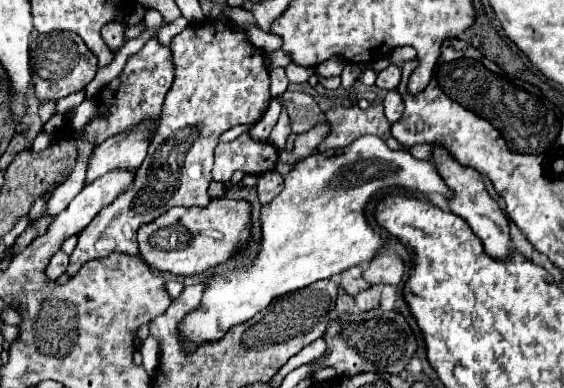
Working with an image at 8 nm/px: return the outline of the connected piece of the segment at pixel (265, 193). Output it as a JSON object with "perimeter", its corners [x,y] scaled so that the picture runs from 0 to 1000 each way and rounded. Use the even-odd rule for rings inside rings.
{"perimeter":[[[482,436],[482,441],[473,441],[466,451],[461,451],[461,456],[457,451],[456,492],[461,492],[461,510],[457,508],[461,523],[468,528],[468,523],[482,518],[482,513],[496,497],[500,477],[504,477],[500,451],[496,451],[496,446],[493,446],[488,436]]]}

